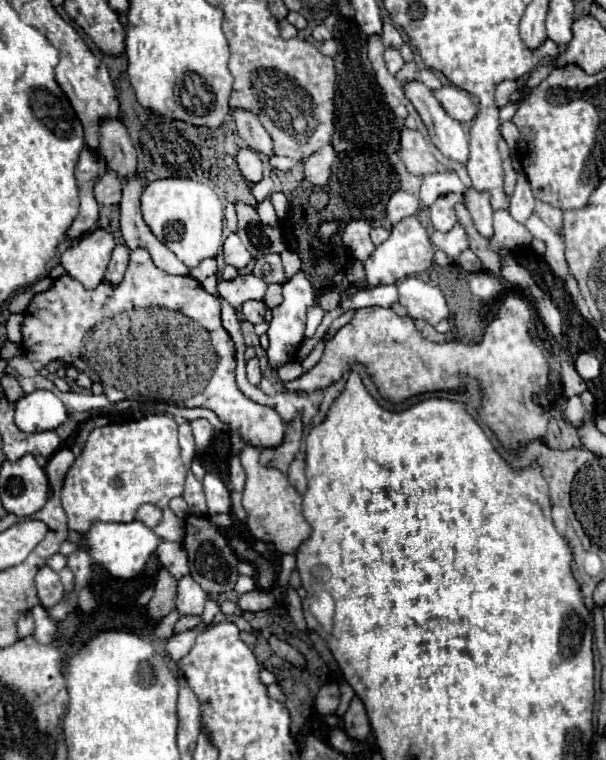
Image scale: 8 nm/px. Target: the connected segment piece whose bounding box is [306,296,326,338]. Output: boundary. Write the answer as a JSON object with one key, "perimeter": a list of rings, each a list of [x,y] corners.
{"perimeter":[[[316,296],[316,300],[314,300],[314,306],[310,306],[310,310],[308,310],[308,314],[306,314],[306,338],[310,338],[314,332],[316,332],[316,328],[318,328],[318,324],[322,322],[322,318],[324,318],[324,308],[320,306],[320,296]]]}

